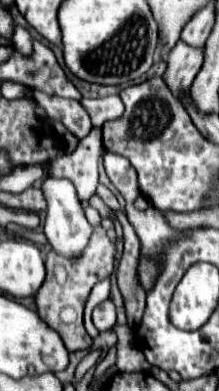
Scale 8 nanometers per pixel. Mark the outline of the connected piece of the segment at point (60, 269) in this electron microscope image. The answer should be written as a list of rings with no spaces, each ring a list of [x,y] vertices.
[[[103,226],[93,228],[91,242],[85,246],[85,250],[81,252],[79,258],[65,258],[61,254],[57,254],[55,250],[47,254],[47,260],[45,260],[47,278],[45,278],[43,286],[39,288],[39,292],[35,294],[37,314],[49,328],[53,328],[61,336],[61,340],[69,352],[91,346],[91,336],[83,328],[83,308],[91,294],[91,288],[99,280],[109,278],[115,272],[115,254],[117,254],[117,246],[107,236]]]

